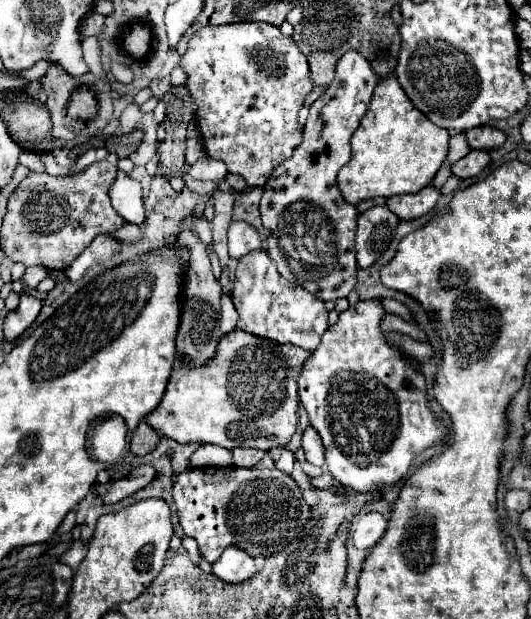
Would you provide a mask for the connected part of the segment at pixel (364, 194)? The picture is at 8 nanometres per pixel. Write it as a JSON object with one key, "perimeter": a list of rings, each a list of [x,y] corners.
{"perimeter":[[[389,72],[389,76],[383,76],[375,86],[367,112],[351,136],[351,160],[337,176],[339,190],[349,204],[357,204],[365,198],[419,192],[445,162],[449,138],[449,130],[435,126],[425,114],[413,108],[395,72]]]}

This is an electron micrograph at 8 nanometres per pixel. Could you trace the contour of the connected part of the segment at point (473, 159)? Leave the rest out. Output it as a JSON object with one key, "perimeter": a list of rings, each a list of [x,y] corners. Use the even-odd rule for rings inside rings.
{"perimeter":[[[471,150],[465,158],[453,164],[453,174],[459,178],[471,178],[471,176],[477,176],[489,162],[491,158],[487,150]]]}

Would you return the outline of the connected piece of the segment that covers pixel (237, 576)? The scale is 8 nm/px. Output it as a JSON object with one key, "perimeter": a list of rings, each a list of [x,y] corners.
{"perimeter":[[[225,548],[217,564],[213,564],[213,574],[227,584],[239,584],[253,578],[257,574],[257,566],[247,552],[241,552],[239,548]]]}

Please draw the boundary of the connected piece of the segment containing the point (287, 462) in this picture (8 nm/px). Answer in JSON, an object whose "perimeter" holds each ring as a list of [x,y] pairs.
{"perimeter":[[[283,450],[281,458],[277,460],[277,468],[283,470],[283,472],[291,472],[293,464],[295,464],[295,454],[291,450]]]}

